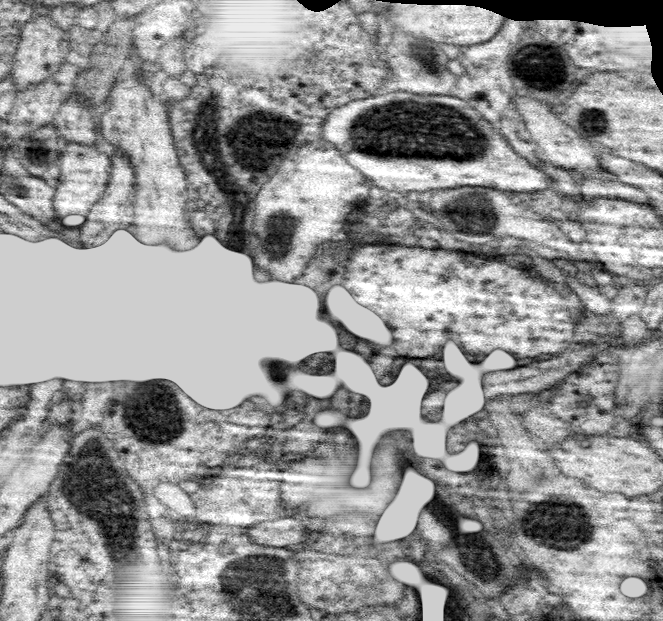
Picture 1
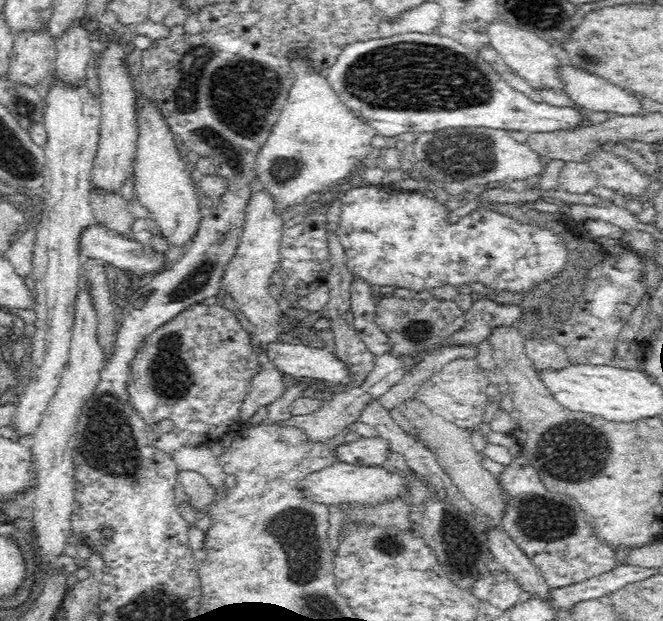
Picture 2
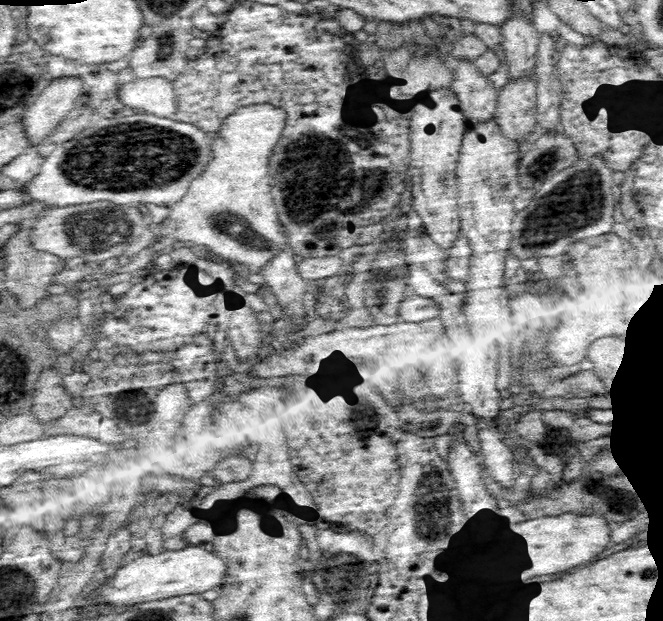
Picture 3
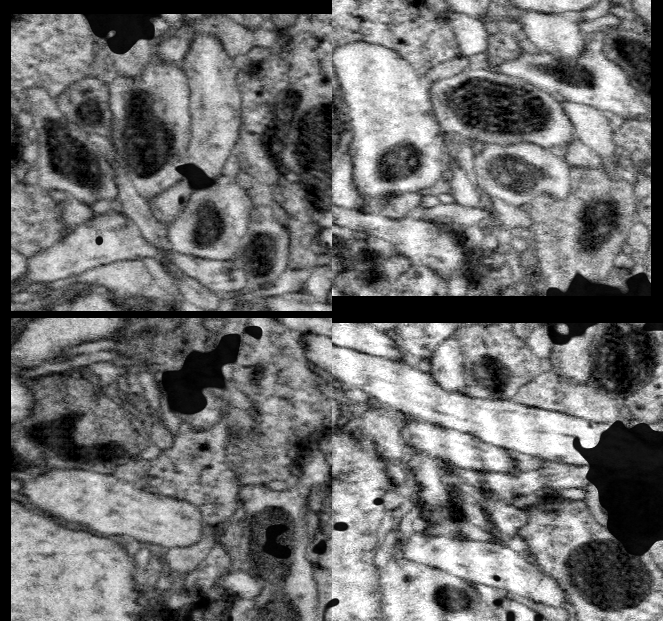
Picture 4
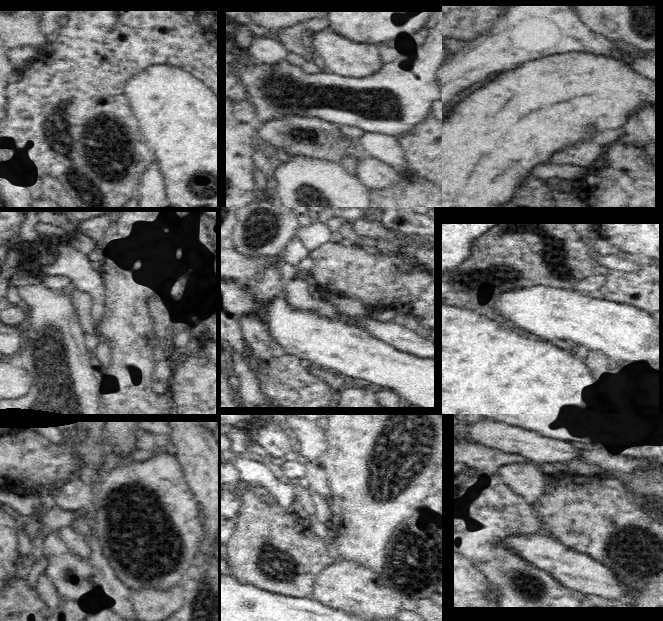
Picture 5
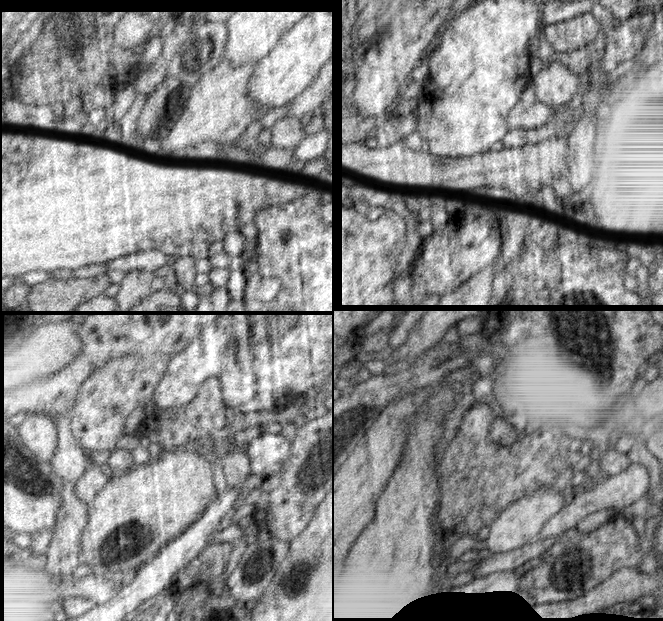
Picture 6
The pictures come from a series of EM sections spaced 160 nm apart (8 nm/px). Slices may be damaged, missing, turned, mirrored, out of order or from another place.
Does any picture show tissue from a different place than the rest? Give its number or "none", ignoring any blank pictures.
6

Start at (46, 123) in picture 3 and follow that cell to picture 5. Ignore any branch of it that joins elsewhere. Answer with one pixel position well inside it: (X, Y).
(341, 57)

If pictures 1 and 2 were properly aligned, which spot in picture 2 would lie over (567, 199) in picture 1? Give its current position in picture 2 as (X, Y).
(548, 129)

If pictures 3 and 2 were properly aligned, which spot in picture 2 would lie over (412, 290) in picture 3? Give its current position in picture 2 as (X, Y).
(154, 217)

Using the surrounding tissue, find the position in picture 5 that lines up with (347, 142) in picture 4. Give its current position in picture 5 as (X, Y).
(134, 167)

